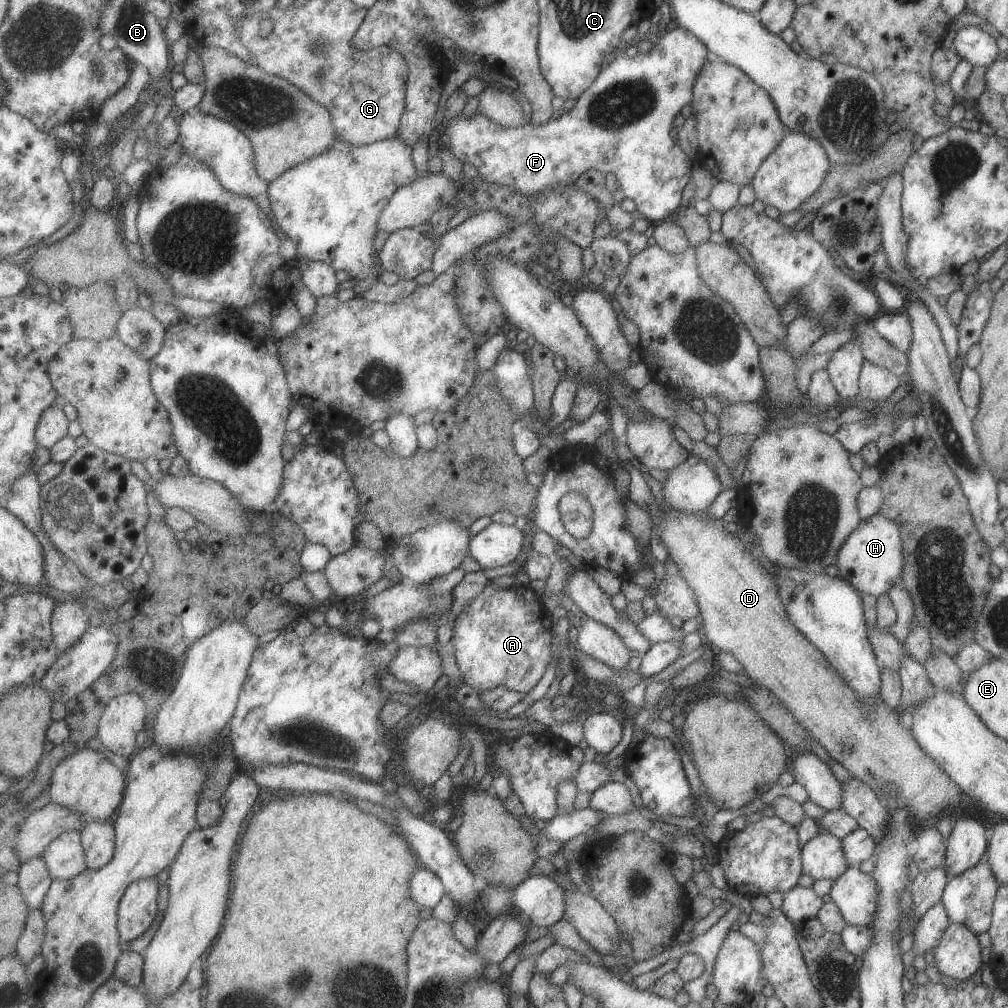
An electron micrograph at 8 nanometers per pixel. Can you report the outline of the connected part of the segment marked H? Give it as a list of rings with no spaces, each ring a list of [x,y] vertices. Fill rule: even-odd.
[[[878,512],[861,519],[837,549],[838,574],[859,592],[877,597],[899,583],[903,557],[897,523]]]

